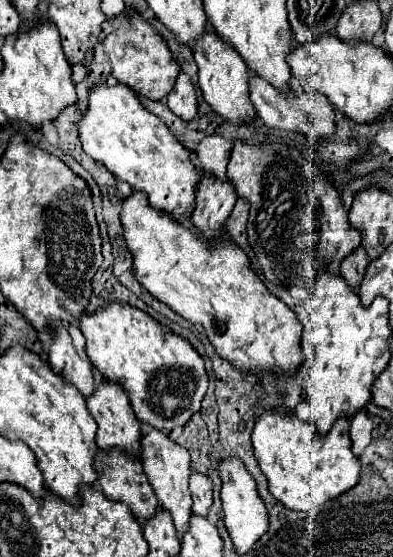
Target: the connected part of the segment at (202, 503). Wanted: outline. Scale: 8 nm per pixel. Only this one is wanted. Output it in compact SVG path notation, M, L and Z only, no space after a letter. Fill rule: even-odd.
M193 471L189 477L189 491L193 497L193 513L195 515L207 515L209 507L213 503L213 481L209 475Z

